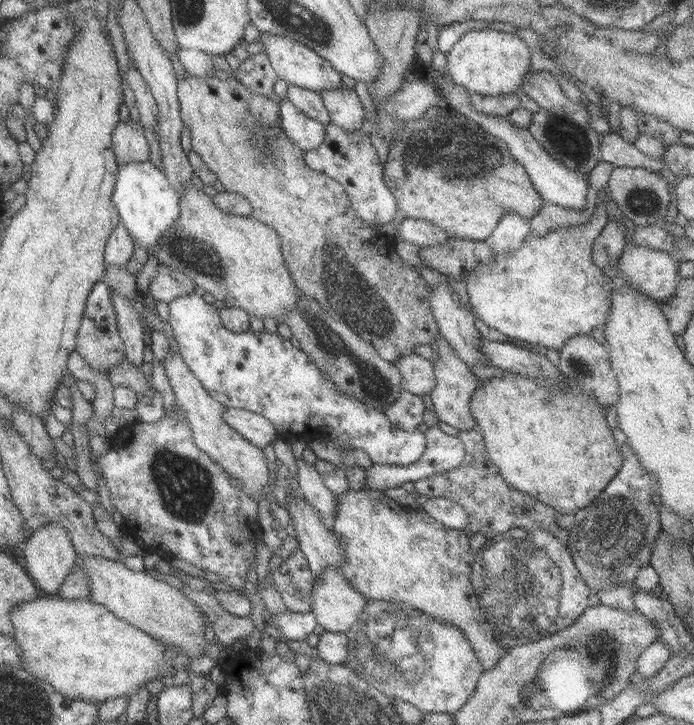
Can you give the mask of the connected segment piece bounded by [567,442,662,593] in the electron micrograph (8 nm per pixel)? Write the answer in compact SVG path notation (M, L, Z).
M627 443L619 445L623 454L622 466L610 484L587 508L575 513L575 523L568 528L567 546L571 550L575 565L592 593L598 589L610 589L633 583L639 570L649 564L655 542L662 530L653 496L658 493L658 479L649 473L640 462L636 451Z

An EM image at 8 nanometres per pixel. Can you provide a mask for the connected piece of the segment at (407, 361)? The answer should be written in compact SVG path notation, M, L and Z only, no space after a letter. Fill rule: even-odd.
M418 354L400 358L395 366L402 375L402 390L424 397L436 388L434 364Z

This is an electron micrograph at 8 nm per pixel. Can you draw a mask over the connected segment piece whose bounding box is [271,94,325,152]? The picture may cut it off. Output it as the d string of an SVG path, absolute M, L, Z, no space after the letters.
M271 97L278 103L280 122L286 136L302 151L314 150L325 137L325 125L298 110L287 98Z

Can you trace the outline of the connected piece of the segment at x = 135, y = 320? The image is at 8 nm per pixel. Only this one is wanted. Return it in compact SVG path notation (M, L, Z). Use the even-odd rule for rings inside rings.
M117 291L111 292L112 304L114 305L117 318L119 335L126 346L126 359L136 367L144 363L144 350L148 348L144 342L146 328L141 322L139 314L133 307L133 302Z

